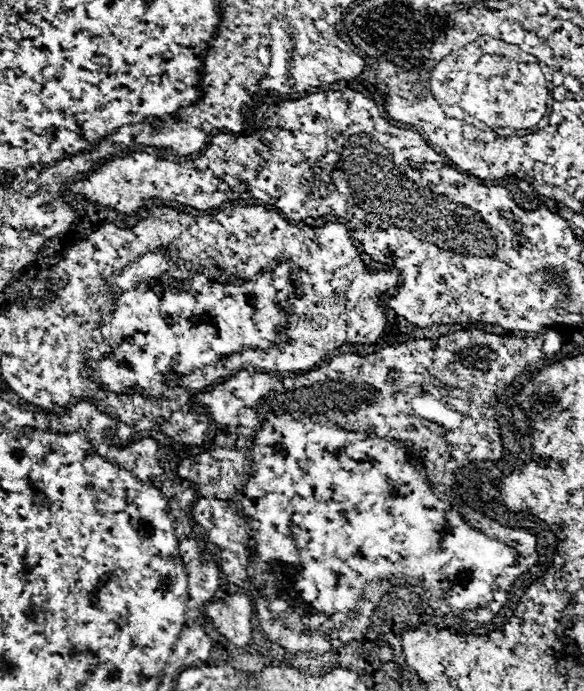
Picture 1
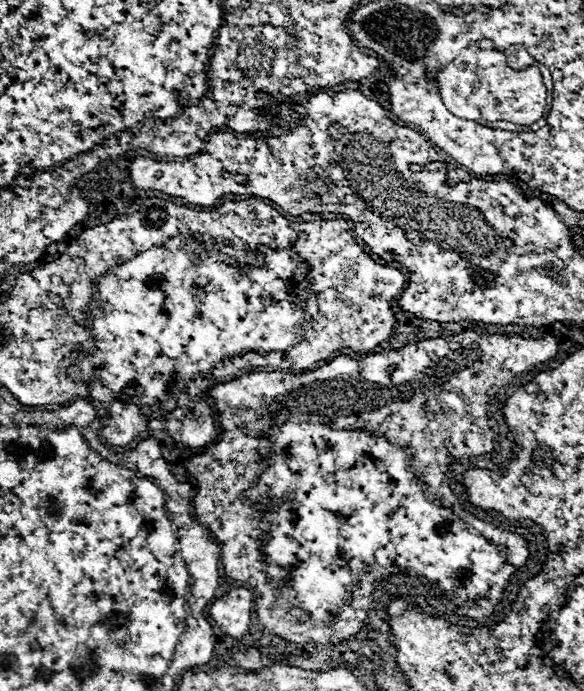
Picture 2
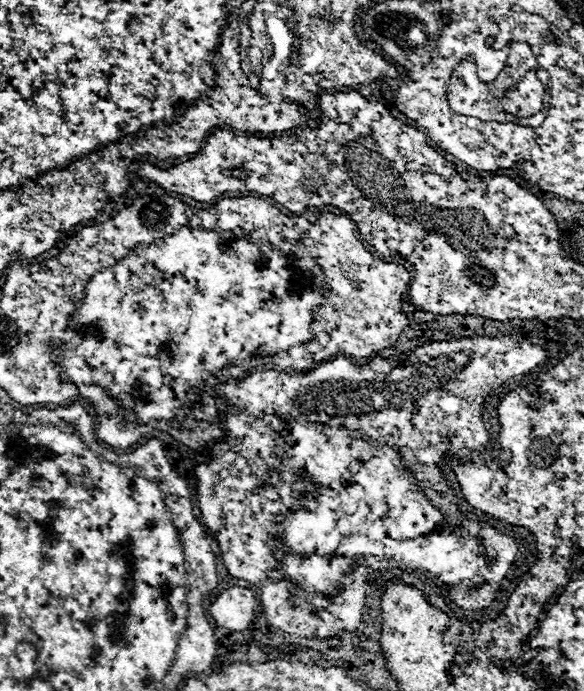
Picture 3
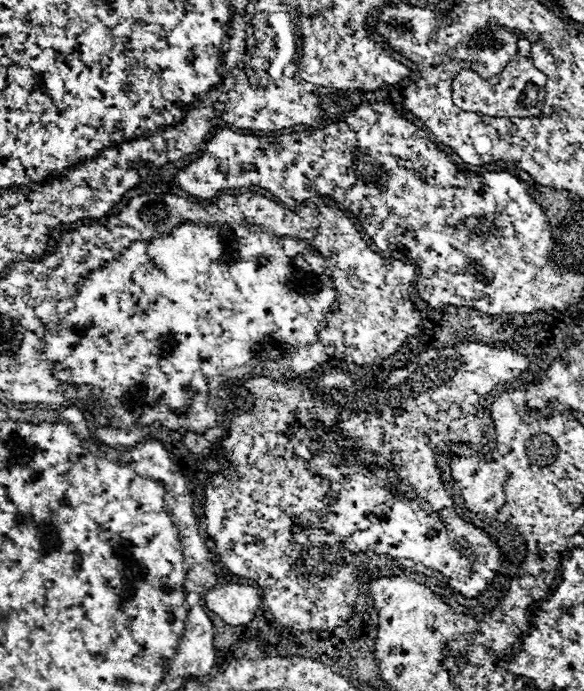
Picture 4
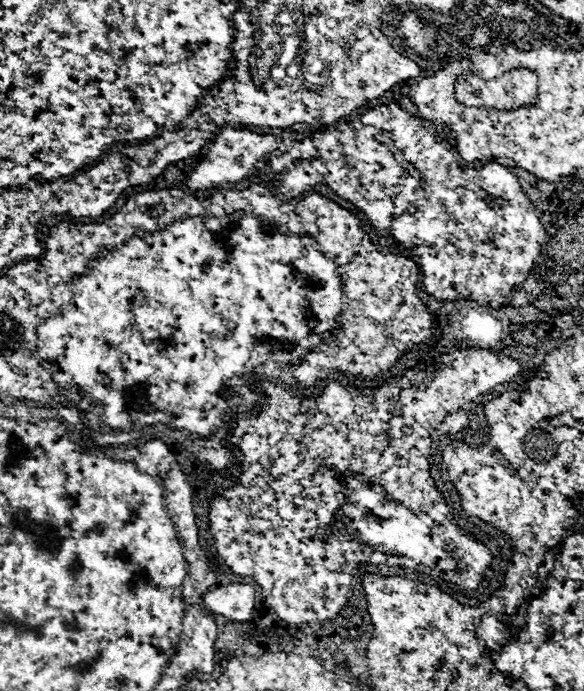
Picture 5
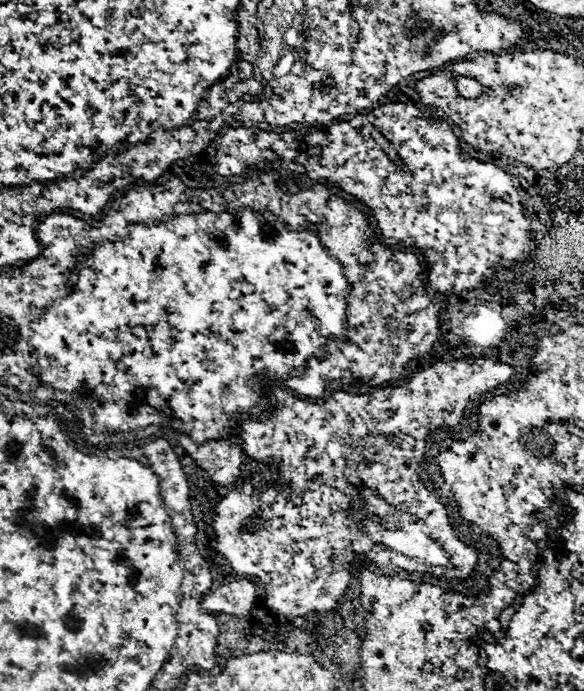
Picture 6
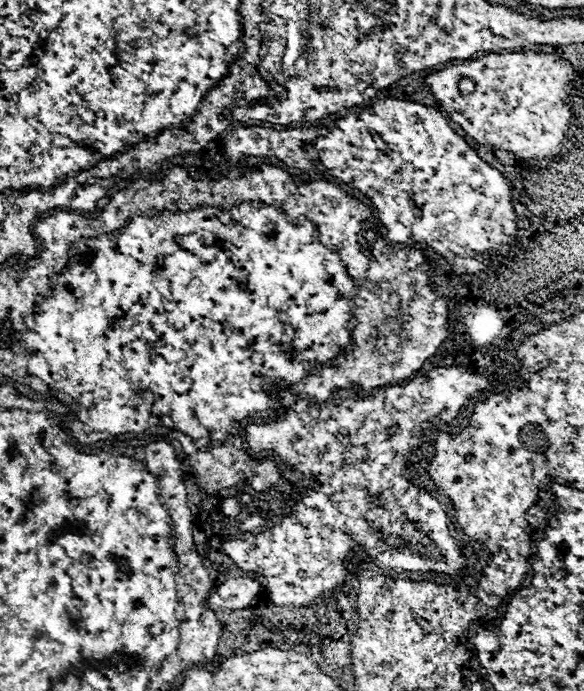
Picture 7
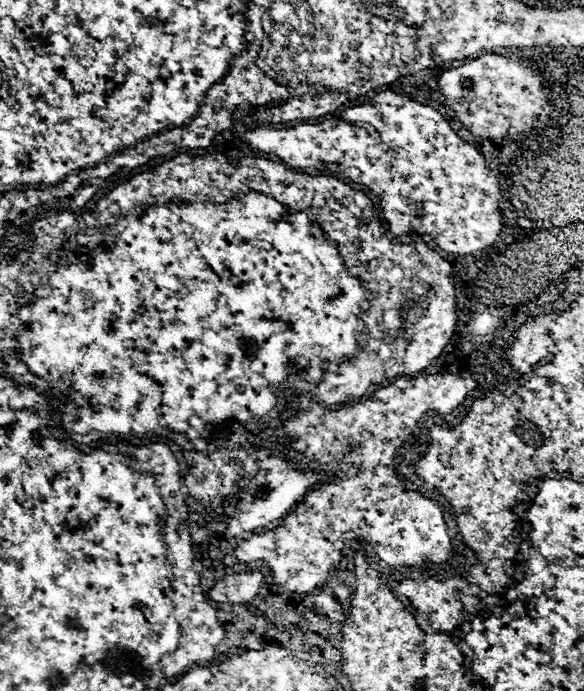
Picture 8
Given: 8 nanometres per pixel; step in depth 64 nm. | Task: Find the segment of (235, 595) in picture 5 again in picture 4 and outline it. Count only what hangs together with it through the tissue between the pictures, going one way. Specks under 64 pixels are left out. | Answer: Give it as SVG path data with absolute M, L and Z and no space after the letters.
M228 584L222 588L214 588L204 596L206 606L218 614L230 626L248 624L260 604L260 598L252 586Z

